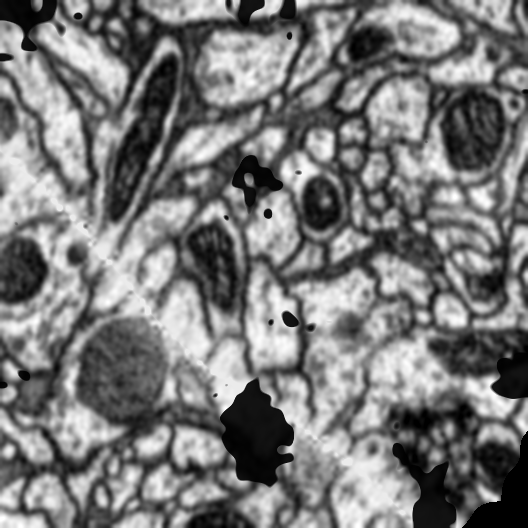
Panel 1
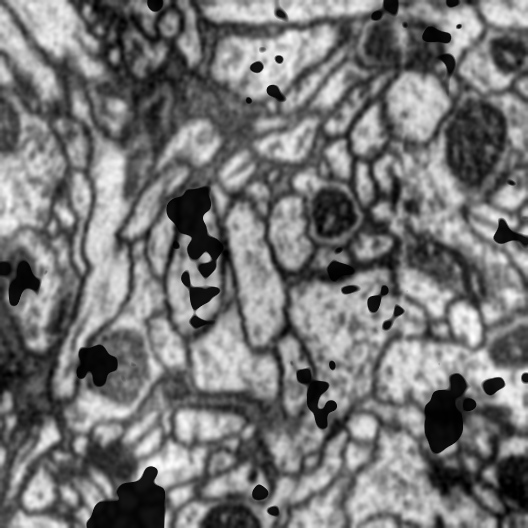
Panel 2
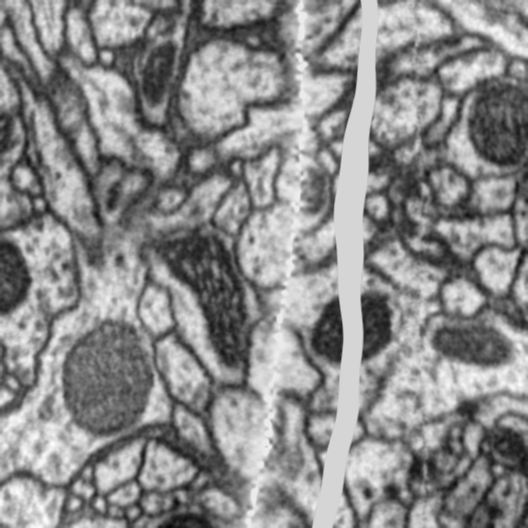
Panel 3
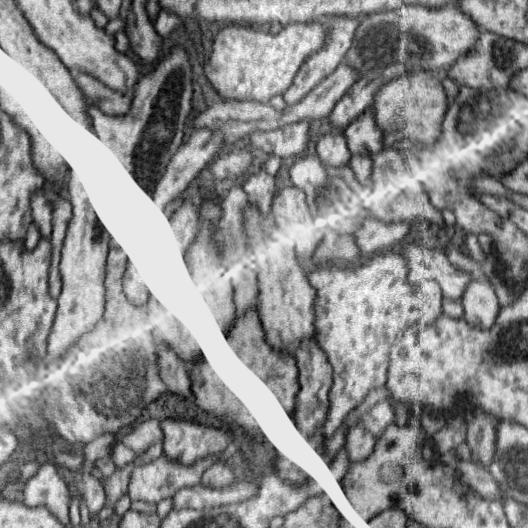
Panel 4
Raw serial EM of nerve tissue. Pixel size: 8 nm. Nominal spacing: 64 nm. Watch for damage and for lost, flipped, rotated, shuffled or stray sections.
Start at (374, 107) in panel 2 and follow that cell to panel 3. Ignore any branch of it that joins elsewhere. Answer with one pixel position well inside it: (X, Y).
(335, 126)

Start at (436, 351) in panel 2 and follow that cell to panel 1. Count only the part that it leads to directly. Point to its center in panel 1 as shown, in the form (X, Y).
(413, 374)

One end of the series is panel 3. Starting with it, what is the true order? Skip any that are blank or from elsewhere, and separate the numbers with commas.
3, 1, 4, 2

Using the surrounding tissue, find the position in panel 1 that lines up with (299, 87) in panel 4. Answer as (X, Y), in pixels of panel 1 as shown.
(294, 85)

